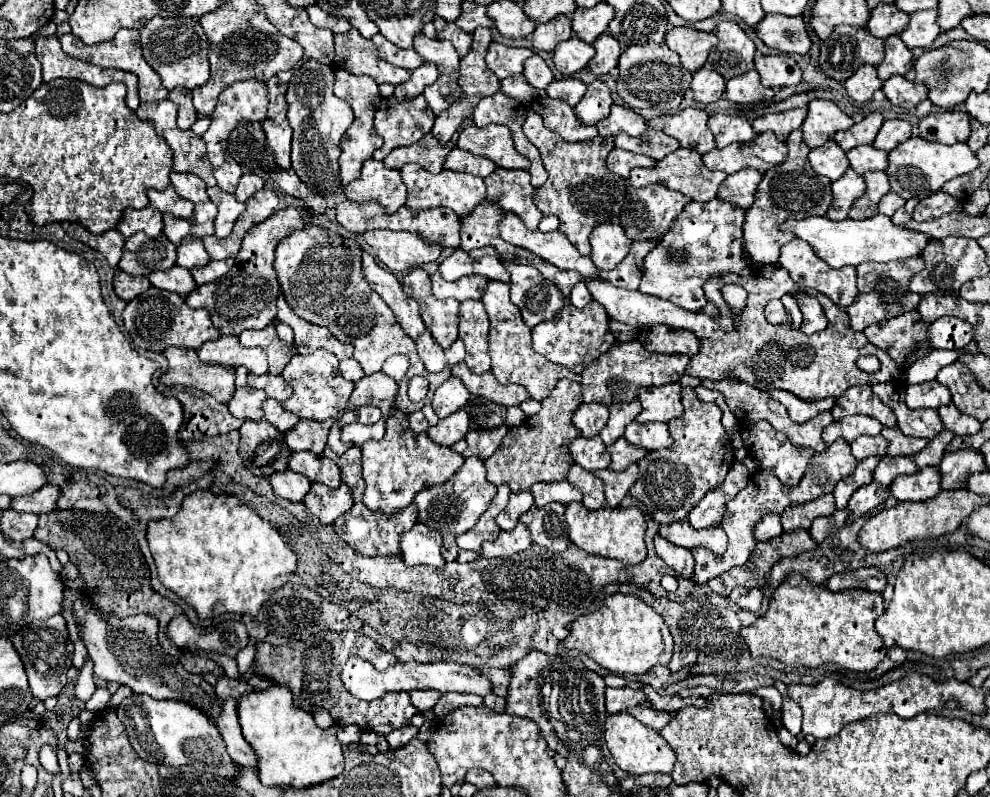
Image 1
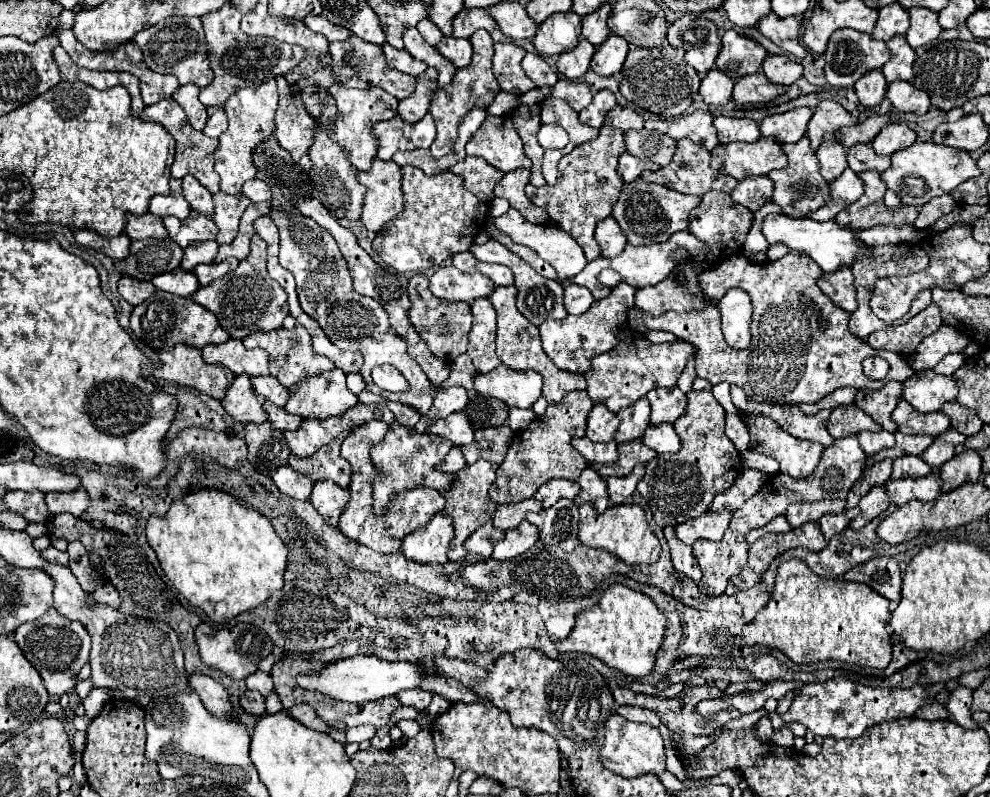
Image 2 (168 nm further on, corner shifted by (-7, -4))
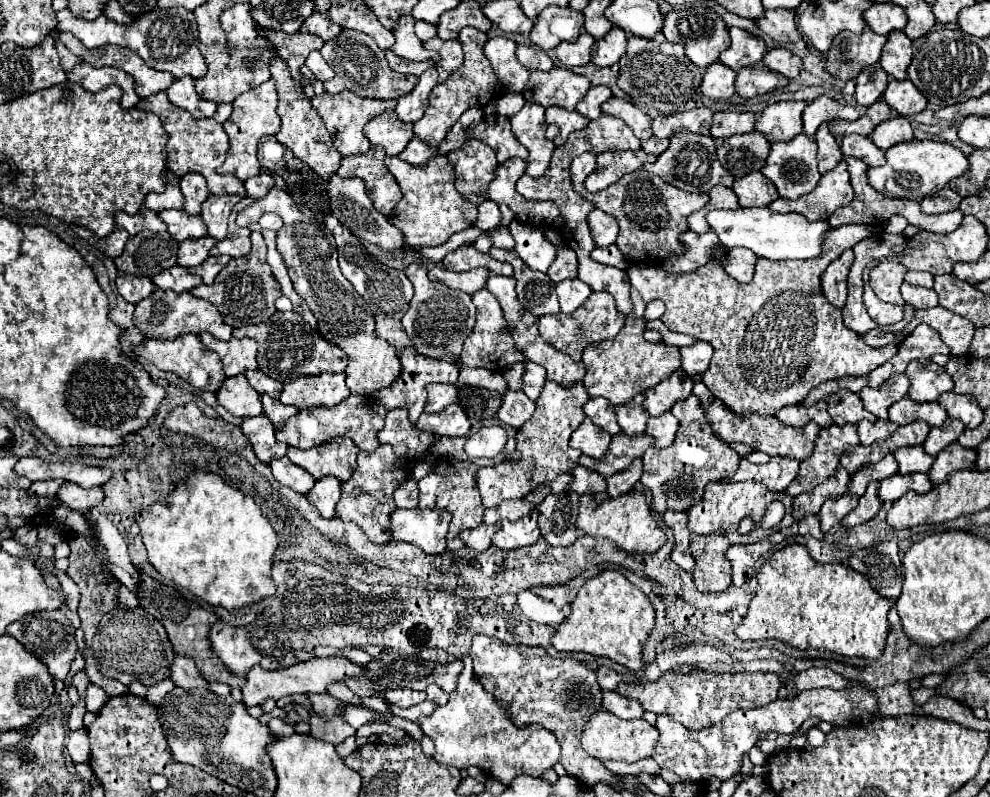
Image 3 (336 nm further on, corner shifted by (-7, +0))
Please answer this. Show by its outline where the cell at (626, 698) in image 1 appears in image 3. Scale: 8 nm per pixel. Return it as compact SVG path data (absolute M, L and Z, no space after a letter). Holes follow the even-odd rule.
M695 671L689 675L671 673L663 675L655 683L619 683L617 693L629 699L637 699L645 711L657 715L669 715L671 719L683 723L687 729L707 729L719 723L725 715L735 709L763 707L777 699L779 677L775 673L705 673Z

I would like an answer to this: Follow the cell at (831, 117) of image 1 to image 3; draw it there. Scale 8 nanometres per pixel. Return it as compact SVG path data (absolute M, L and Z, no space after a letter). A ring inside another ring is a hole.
M821 95L821 97L817 97L813 103L809 103L805 107L805 113L803 113L803 133L807 137L813 137L821 123L827 123L827 121L833 121L833 119L855 121L857 117L859 117L859 113L857 113L855 107L841 105L839 101Z

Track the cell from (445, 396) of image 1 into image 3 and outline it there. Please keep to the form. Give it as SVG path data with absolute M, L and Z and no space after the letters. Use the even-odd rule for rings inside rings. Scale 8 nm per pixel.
M435 383L427 387L427 393L429 393L427 403L425 403L427 413L437 413L457 401L457 387L451 383Z

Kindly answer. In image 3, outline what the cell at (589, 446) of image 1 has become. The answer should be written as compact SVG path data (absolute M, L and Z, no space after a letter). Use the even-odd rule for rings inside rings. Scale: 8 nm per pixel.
M585 419L571 435L571 445L575 449L581 449L583 455L601 459L609 451L611 445L611 435L599 429L597 425L591 423L591 419Z

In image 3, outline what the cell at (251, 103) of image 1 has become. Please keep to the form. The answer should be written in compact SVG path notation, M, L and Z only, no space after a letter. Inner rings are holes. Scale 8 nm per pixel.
M273 79L261 83L259 87L247 91L247 93L241 93L233 101L233 113L223 123L223 129L229 135L229 151L227 151L225 163L219 167L221 175L235 175L241 181L247 181L249 177L259 175L261 165L257 161L257 141L263 135L275 135L281 127L281 119L275 109L277 109L277 91L275 91Z

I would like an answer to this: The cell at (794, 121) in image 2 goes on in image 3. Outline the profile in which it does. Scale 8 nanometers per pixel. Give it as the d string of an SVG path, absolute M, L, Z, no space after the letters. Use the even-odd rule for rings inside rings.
M783 101L765 107L755 121L755 131L763 133L771 143L773 141L791 141L803 131L803 101Z

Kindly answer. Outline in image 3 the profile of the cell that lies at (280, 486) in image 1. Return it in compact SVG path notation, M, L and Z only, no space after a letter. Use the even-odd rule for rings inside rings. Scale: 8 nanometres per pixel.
M287 457L273 459L269 463L269 467L273 471L273 477L281 485L285 485L285 487L289 487L289 489L293 489L297 493L303 493L305 495L315 485L315 477L311 477L303 467L297 467L295 463L291 463Z

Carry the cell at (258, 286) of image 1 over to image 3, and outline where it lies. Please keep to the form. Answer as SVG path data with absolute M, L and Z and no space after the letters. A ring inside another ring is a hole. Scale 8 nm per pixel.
M253 231L251 233L251 243L253 243L251 253L245 255L245 257L239 257L239 259L231 259L219 271L219 277L215 277L213 285L199 285L199 287L191 289L191 293L195 297L201 297L201 299L213 303L219 309L223 321L227 325L231 325L233 329L247 327L247 325L259 325L259 323L267 321L277 311L275 301L283 295L279 283L275 281L275 277L269 269L269 265L265 263L267 247L265 247L263 235Z

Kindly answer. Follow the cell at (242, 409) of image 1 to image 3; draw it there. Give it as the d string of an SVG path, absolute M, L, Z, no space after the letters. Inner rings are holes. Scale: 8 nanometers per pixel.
M243 373L225 379L221 389L217 391L217 401L229 413L243 417L243 419L245 417L257 417L259 413L263 413L261 395L255 393L255 389L249 385L249 381Z

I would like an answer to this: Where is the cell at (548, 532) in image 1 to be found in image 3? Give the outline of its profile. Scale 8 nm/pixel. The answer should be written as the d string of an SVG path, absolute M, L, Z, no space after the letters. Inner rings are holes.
M563 491L559 495L545 497L539 509L539 529L549 545L571 545L577 539L577 501L579 495Z

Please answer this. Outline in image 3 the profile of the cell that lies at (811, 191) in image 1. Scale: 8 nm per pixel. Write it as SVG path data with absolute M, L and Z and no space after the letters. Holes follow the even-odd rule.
M801 133L787 143L773 143L763 173L767 175L767 179L771 179L775 183L779 197L783 197L783 199L797 199L805 193L811 193L815 189L815 185L819 183L819 177L821 177L817 171L815 139Z

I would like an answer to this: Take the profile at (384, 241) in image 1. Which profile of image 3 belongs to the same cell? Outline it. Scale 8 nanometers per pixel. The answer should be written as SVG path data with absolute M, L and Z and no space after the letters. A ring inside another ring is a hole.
M385 157L385 165L397 179L403 193L403 199L395 205L389 221L403 233L407 251L443 245L451 239L451 235L475 225L477 205L467 201L455 189L455 171L447 157L433 157L425 167L405 163L399 157Z

